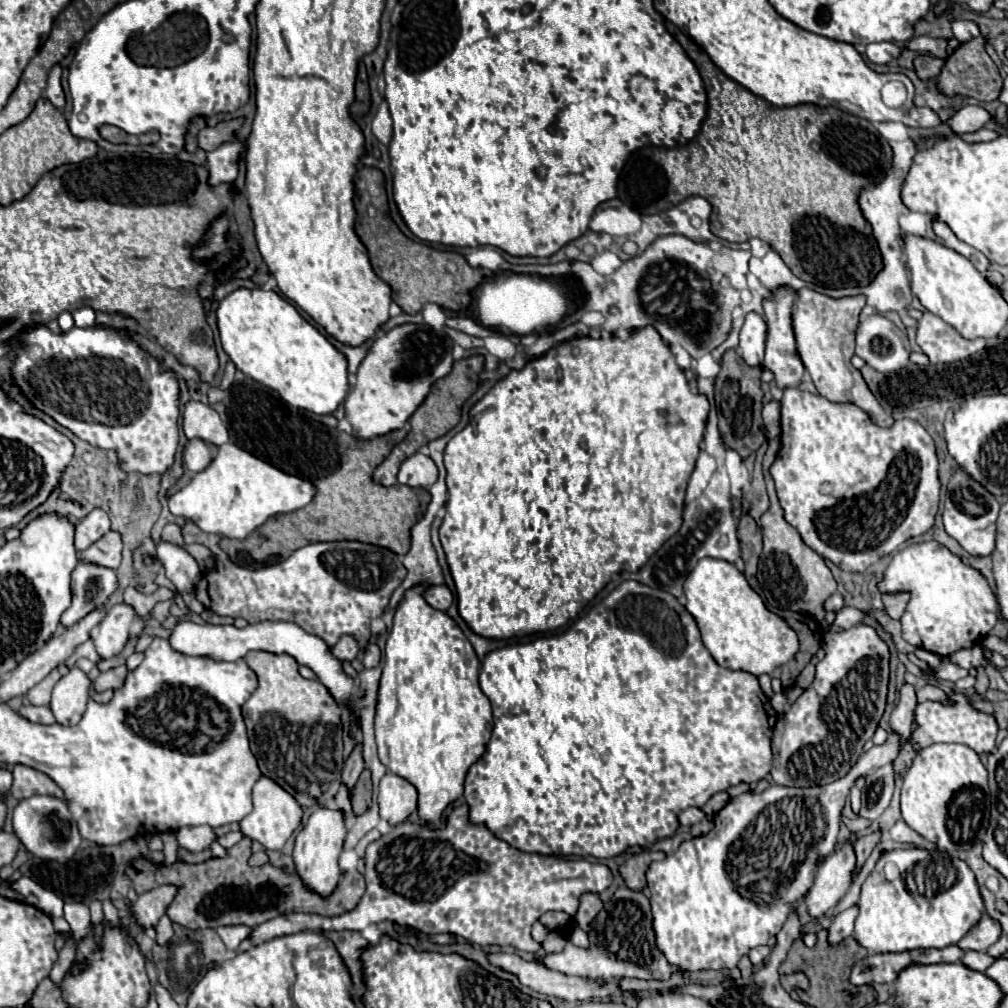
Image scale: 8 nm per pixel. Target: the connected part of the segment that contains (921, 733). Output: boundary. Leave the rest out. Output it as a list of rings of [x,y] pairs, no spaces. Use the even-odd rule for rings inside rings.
[[[951,692],[947,694],[951,704],[941,702],[923,702],[915,708],[915,730],[911,734],[911,746],[915,752],[921,752],[923,748],[935,744],[935,742],[959,742],[969,748],[973,748],[977,754],[993,752],[995,738],[997,738],[997,720],[991,714],[985,714],[977,708],[973,708],[971,700],[963,692]]]

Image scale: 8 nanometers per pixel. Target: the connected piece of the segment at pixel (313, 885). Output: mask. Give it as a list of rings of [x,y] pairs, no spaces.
[[[319,808],[311,814],[309,822],[303,826],[303,830],[297,834],[295,840],[295,850],[293,850],[293,862],[295,862],[295,872],[297,876],[303,880],[305,888],[313,890],[315,894],[329,898],[333,894],[333,890],[337,888],[339,882],[339,854],[343,848],[343,840],[345,840],[345,824],[343,824],[343,814],[335,812],[335,810],[327,810],[327,808]]]

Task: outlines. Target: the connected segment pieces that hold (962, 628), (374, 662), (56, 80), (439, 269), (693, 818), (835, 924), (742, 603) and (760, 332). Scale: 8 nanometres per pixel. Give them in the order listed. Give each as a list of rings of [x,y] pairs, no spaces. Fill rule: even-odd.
[[[937,542],[911,544],[897,552],[877,588],[881,594],[911,594],[901,618],[903,638],[939,656],[951,656],[957,650],[975,646],[991,632],[999,618],[999,604],[987,580]]]
[[[369,644],[363,652],[363,666],[365,668],[375,668],[375,666],[379,666],[379,660],[381,660],[381,652],[379,652],[377,644]]]
[[[53,66],[49,72],[49,82],[45,88],[45,98],[55,104],[57,108],[65,106],[65,94],[61,88],[61,66]]]
[[[359,168],[355,176],[355,210],[355,232],[369,252],[371,266],[375,274],[391,286],[393,302],[401,306],[405,314],[417,314],[427,302],[435,302],[445,310],[465,310],[471,302],[469,290],[491,276],[489,270],[471,268],[457,252],[437,252],[425,244],[405,238],[387,216],[389,206],[383,188],[383,174],[377,168]]]
[[[687,808],[679,814],[679,824],[681,826],[691,826],[695,822],[701,822],[705,818],[705,814],[699,808]]]
[[[857,906],[841,912],[835,916],[835,920],[831,922],[831,926],[827,928],[827,940],[831,946],[843,942],[845,938],[849,938],[853,934],[853,924],[855,924],[855,916],[857,916]]]
[[[703,558],[687,576],[683,590],[687,596],[685,608],[695,618],[703,644],[719,666],[761,676],[771,674],[795,656],[799,648],[797,634],[783,618],[765,608],[761,596],[747,584],[735,564]]]
[[[757,312],[745,316],[745,324],[739,332],[739,352],[749,366],[761,366],[765,350],[765,320]]]

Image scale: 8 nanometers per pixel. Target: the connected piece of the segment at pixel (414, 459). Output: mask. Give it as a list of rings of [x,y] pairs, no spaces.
[[[415,452],[413,456],[409,456],[397,472],[397,482],[411,488],[429,490],[435,484],[435,480],[437,480],[437,466],[433,464],[433,460],[429,460],[425,452]]]

